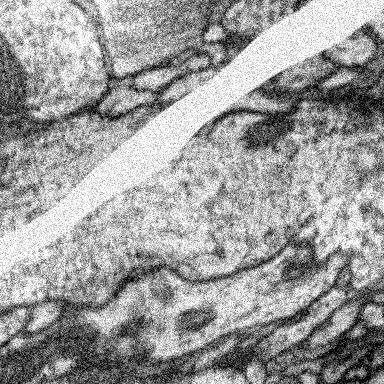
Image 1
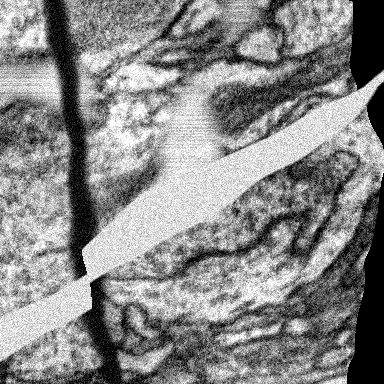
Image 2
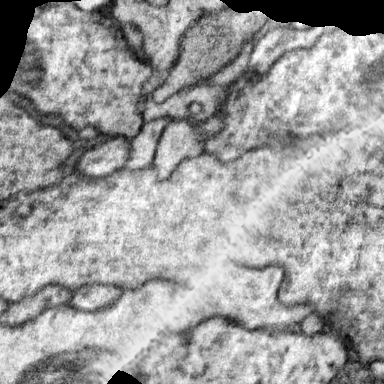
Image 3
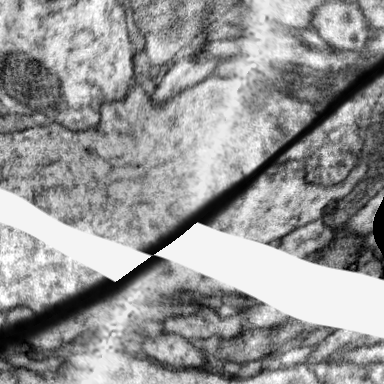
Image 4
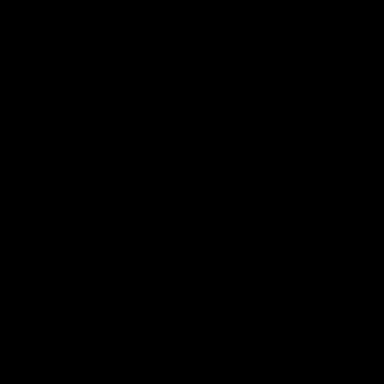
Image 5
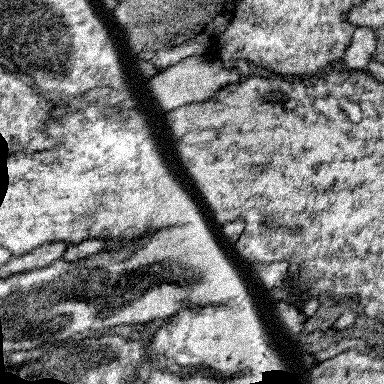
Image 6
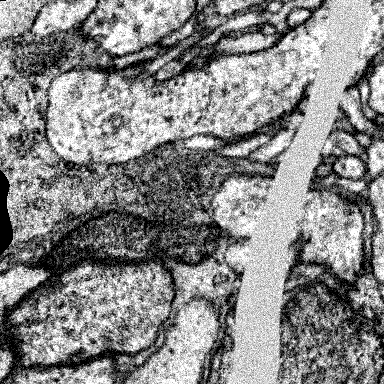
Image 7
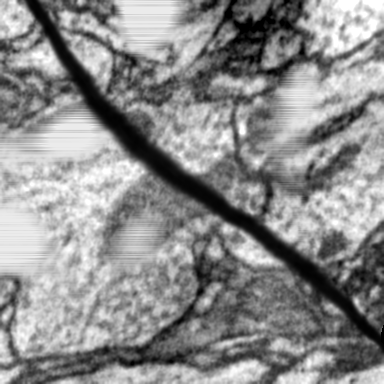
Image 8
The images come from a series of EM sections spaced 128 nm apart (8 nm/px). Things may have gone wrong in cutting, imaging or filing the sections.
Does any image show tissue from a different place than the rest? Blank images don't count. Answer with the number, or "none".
7

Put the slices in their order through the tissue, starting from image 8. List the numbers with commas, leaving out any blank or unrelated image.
8, 2, 4, 1, 6, 3

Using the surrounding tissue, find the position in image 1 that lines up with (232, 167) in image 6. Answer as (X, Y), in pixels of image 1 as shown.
(252, 218)

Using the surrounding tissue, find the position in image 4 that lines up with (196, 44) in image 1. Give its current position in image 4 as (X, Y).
(221, 27)

